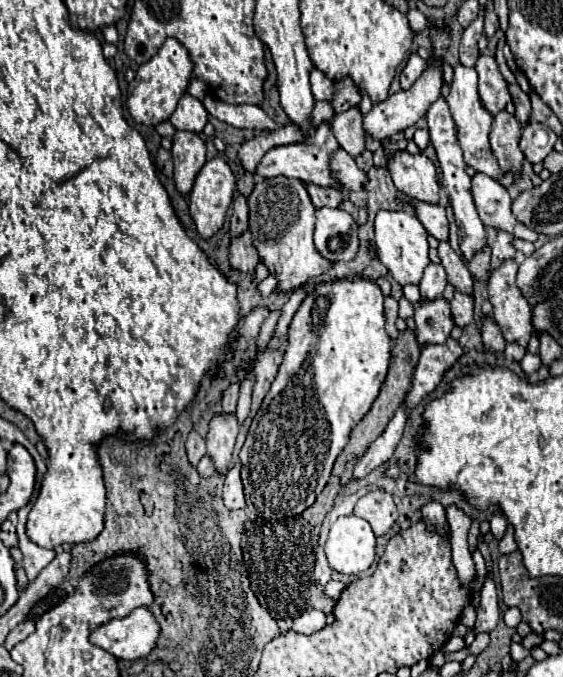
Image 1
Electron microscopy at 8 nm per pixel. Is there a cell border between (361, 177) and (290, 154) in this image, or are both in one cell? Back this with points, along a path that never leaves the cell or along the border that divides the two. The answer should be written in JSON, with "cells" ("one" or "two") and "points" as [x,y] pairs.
{"cells":"two","points":[[340,148],[333,155],[333,158],[330,162],[330,166],[332,174],[344,186],[344,193]]}

